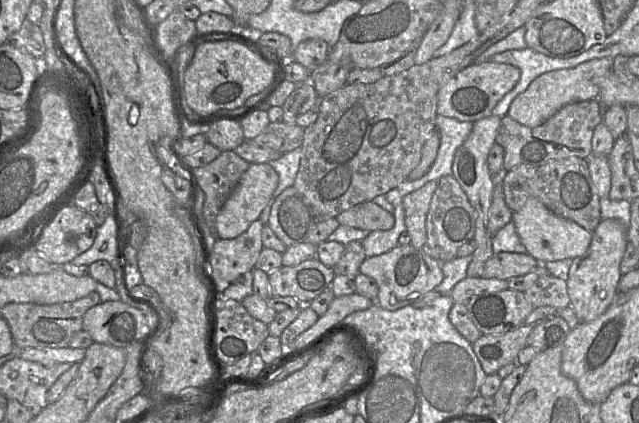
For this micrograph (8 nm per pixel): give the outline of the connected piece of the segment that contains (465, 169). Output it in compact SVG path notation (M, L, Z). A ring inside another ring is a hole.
M493 114L474 121L471 133L456 150L453 159L452 176L459 183L475 210L475 250L472 253L472 260L467 267L468 277L482 277L481 274L485 262L494 255L492 236L488 231L488 213L494 191L494 175L492 175L488 168L487 158L492 145L495 143L500 122L501 118Z

